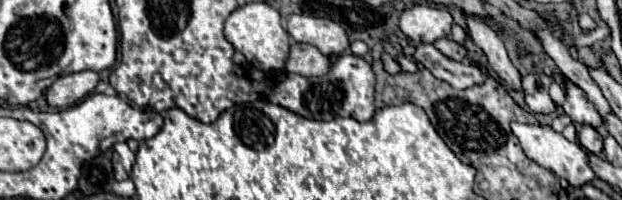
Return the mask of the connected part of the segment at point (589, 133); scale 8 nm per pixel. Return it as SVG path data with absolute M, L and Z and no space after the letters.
M583 125L579 131L579 143L583 149L601 155L603 153L603 137L591 127L591 125Z

